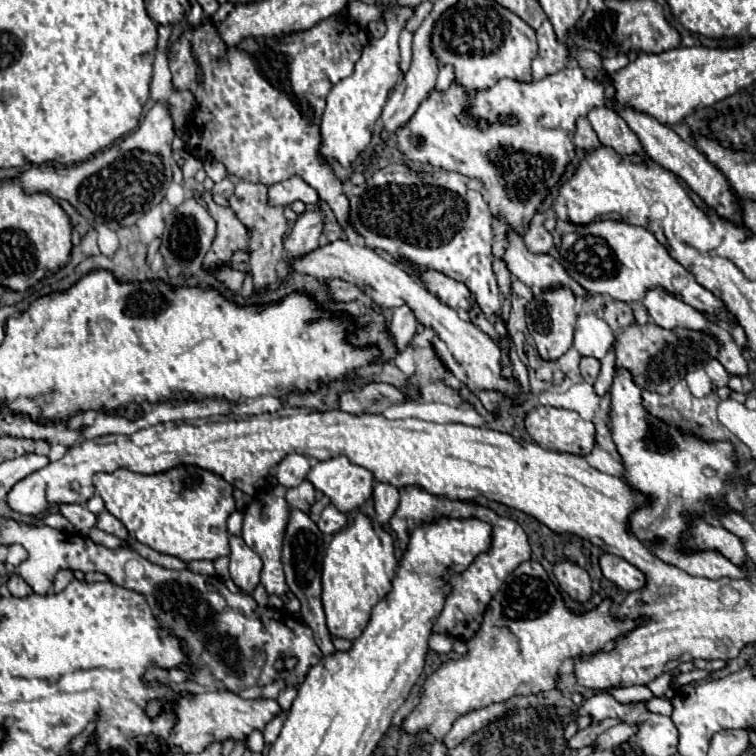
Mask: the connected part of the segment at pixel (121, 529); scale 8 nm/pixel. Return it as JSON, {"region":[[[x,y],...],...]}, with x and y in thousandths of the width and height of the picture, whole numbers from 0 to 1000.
{"region":[[[135,676],[135,679],[130,681],[130,694],[127,694],[127,697],[135,700],[135,702],[140,702],[140,705],[148,705],[148,708],[153,708],[153,710],[159,710],[159,713],[169,713],[167,697],[164,697],[153,684],[148,684],[143,676]]]}

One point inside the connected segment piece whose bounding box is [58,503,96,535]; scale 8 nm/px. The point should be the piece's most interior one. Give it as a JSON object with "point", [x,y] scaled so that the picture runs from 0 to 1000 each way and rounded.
{"point":[108,687]}

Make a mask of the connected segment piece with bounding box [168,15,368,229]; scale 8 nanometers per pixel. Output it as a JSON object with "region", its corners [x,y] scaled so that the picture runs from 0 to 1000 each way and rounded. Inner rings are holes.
{"region":[[[444,20],[418,30],[405,41],[378,44],[365,52],[323,49],[312,62],[302,62],[288,49],[288,33],[283,28],[265,30],[262,36],[249,36],[222,65],[230,118],[251,120],[259,134],[254,157],[246,165],[246,200],[265,210],[280,208],[286,213],[294,213],[304,231],[320,239],[347,242],[352,247],[394,231],[421,253],[426,266],[437,271],[452,303],[468,303],[463,298],[463,266],[452,253],[452,239],[444,234],[431,208],[421,202],[421,192],[426,192],[426,181],[421,181],[421,176],[437,118],[468,97],[468,86],[476,78],[484,57],[487,46],[481,38],[452,28]]]}

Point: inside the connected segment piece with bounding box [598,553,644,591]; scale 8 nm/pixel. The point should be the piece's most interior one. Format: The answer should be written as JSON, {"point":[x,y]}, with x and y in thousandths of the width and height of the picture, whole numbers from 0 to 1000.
{"point":[820,757]}

